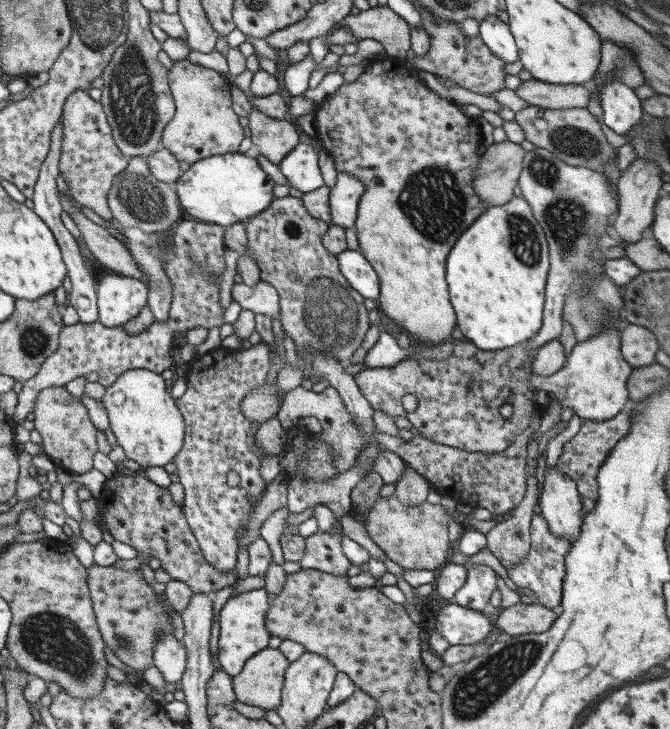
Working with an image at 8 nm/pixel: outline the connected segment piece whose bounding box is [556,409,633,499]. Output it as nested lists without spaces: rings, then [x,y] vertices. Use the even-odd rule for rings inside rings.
[[[622,409],[613,419],[610,420],[585,420],[581,423],[581,427],[572,437],[572,440],[564,444],[562,455],[556,463],[556,469],[558,469],[560,473],[564,473],[564,475],[574,480],[582,498],[586,497],[596,499],[599,497],[599,486],[596,482],[596,475],[598,475],[600,467],[602,467],[602,464],[604,464],[604,461],[606,461],[610,452],[614,451],[614,446],[616,446],[618,441],[626,439],[626,435],[631,431],[632,425],[632,411]]]

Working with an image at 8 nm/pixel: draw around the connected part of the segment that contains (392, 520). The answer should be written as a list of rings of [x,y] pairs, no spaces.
[[[396,494],[386,499],[378,496],[374,507],[362,513],[360,523],[368,531],[370,538],[387,554],[390,560],[410,570],[438,571],[449,560],[454,546],[448,537],[448,512],[441,505],[426,501],[410,507],[397,499]]]

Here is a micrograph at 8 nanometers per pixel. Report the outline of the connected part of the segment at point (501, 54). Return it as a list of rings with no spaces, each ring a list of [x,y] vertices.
[[[488,16],[479,23],[480,38],[500,60],[516,62],[519,58],[518,46],[510,33],[508,24],[498,16]]]

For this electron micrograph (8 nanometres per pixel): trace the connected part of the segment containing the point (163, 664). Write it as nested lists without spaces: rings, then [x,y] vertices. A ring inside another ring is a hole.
[[[161,632],[155,644],[154,662],[166,682],[178,682],[186,668],[186,654],[182,652],[182,641],[174,639],[169,632]]]

